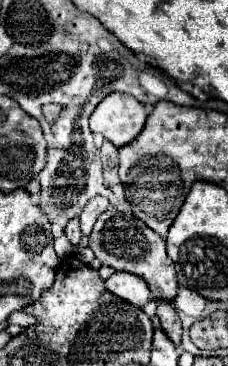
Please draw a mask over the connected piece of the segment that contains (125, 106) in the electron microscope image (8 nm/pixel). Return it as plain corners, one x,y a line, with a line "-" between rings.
126,93
108,95
90,115
90,131
104,135
116,147
130,143
146,123
144,105

